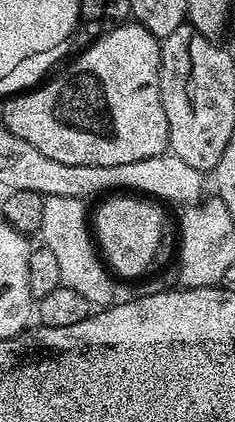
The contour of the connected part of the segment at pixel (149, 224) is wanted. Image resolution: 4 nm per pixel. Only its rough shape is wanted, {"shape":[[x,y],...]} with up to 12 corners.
{"shape":[[105,198],[94,243],[113,276],[148,271],[164,215],[147,198]]}

